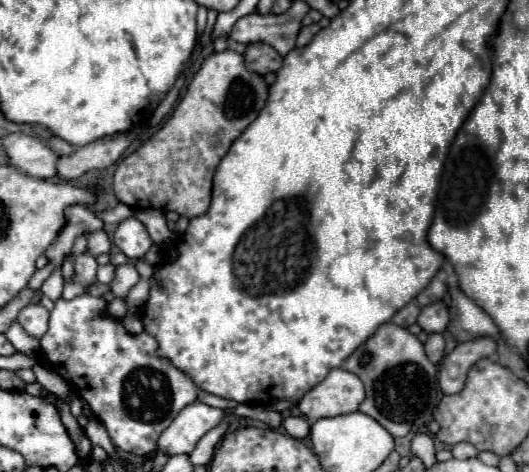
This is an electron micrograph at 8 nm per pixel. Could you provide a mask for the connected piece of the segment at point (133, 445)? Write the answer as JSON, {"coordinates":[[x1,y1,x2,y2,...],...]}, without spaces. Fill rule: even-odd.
{"coordinates":[[89,294,73,300,59,298,51,310,49,330,41,338,41,360,69,384,95,384,81,388,79,396,105,424,115,448,147,456,155,452,159,434,173,418,197,400,199,388,169,360,155,354,153,336,127,334,119,320,101,316,103,308,105,300]]}

